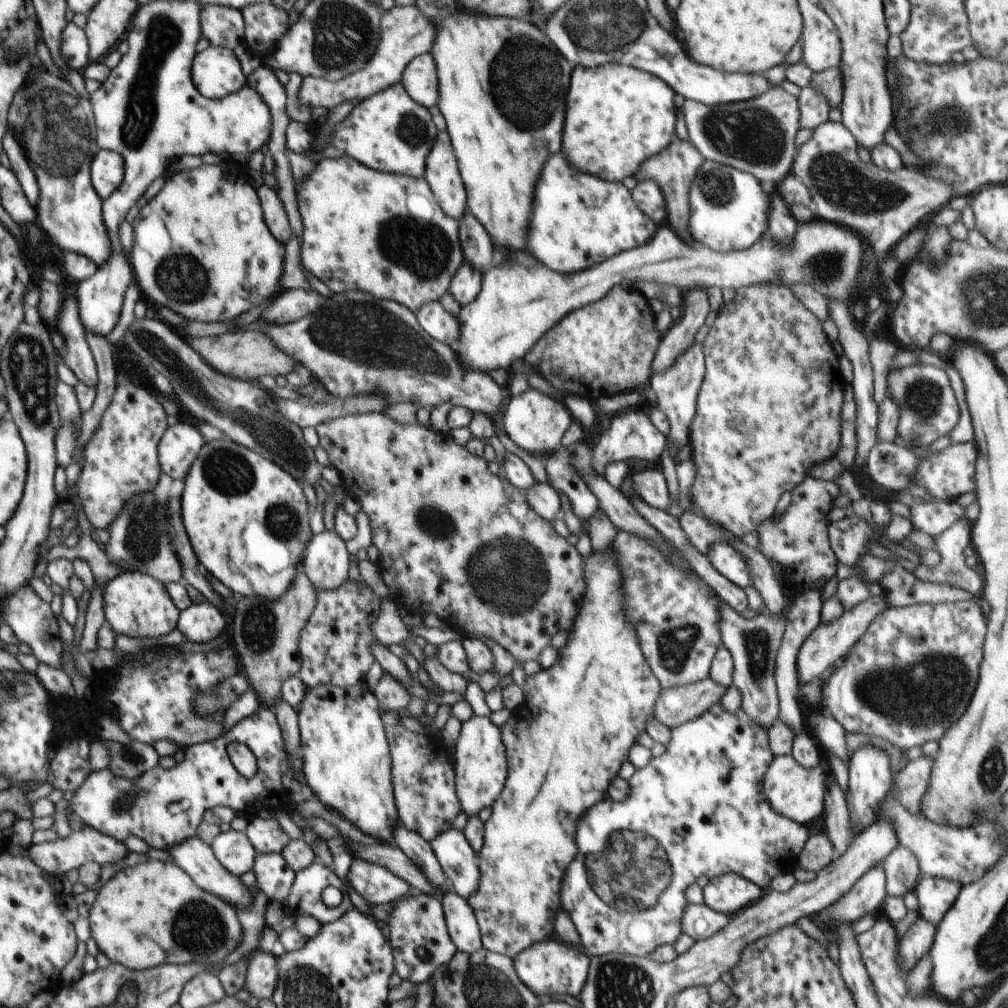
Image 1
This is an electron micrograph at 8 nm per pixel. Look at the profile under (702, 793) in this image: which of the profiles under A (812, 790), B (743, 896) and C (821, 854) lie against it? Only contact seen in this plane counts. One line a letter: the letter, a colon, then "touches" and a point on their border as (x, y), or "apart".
A: touches (769, 803)
B: touches (739, 875)
C: touches (801, 851)

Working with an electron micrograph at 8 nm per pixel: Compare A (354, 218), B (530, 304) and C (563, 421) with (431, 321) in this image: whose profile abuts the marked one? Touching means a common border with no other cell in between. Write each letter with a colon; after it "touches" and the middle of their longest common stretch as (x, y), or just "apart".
A: touches (427, 302)
B: touches (460, 331)
C: apart

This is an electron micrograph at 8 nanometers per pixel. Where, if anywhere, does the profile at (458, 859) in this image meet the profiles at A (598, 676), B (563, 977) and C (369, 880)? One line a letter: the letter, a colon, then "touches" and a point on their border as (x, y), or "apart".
A: touches (479, 877)
B: apart
C: apart

